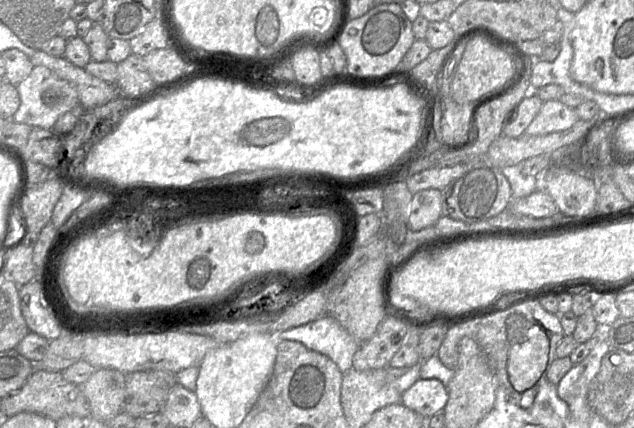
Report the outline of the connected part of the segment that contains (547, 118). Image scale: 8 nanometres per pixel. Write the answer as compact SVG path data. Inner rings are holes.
M559 100L543 101L543 105L527 127L525 135L545 135L571 128L578 121L575 108Z

